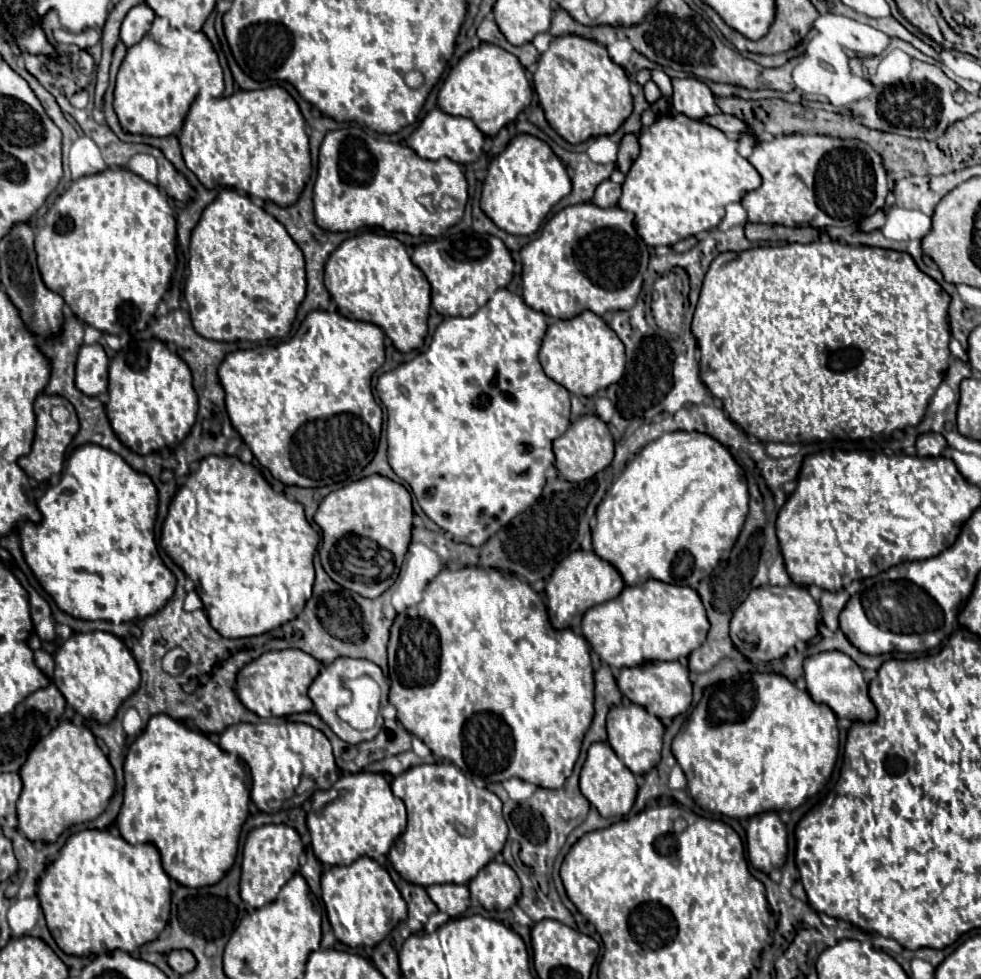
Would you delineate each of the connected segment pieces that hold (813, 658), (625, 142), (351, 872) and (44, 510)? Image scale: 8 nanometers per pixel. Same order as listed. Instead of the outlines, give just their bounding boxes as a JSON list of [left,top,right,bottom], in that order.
[[803,651,877,721],[617,135,639,175],[321,857,405,947],[19,443,175,623]]

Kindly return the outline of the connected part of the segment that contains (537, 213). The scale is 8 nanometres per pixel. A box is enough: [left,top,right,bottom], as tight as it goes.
[481,133,571,235]

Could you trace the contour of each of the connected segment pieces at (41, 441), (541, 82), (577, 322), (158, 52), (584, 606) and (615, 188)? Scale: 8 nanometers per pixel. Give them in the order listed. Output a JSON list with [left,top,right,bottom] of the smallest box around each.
[[19,397,79,481],[535,35,633,143],[539,311,625,397],[113,17,223,137],[545,551,625,629],[593,179,621,207]]

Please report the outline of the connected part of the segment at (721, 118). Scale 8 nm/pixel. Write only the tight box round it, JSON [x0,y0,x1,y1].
[703,115,749,139]

